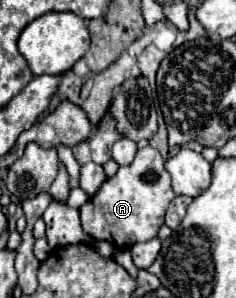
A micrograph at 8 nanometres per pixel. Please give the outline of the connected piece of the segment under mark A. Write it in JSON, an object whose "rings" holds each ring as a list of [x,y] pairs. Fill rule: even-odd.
{"rings":[[[146,146],[136,152],[136,158],[132,164],[120,166],[118,172],[114,176],[106,178],[102,182],[100,190],[92,198],[88,198],[88,202],[84,202],[80,206],[82,230],[84,230],[84,234],[88,234],[94,240],[106,240],[118,250],[128,250],[138,242],[148,242],[158,236],[158,230],[164,226],[164,214],[166,214],[166,208],[172,202],[172,198],[174,198],[174,190],[170,186],[170,174],[164,168],[164,158],[160,156],[160,152],[156,148]]]}

